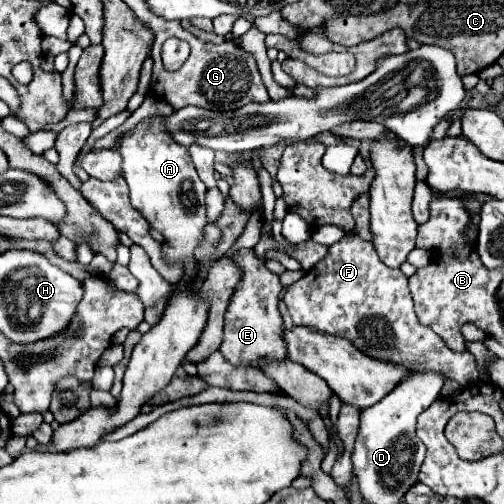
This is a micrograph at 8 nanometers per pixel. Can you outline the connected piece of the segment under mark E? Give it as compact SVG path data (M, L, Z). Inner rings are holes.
M238 249L232 253L232 259L236 259L236 265L240 267L242 279L236 285L236 291L224 315L224 339L220 345L220 353L224 355L224 359L238 367L256 367L256 359L288 359L284 325L278 313L282 289L280 277L264 267L254 249Z

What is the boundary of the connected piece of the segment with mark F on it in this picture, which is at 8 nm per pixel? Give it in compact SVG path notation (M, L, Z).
M344 237L342 241L328 247L328 253L322 261L316 263L310 271L304 273L300 281L290 285L284 293L284 303L290 311L290 317L296 327L312 327L320 333L338 335L348 341L352 341L360 351L364 351L370 357L376 359L392 359L398 363L404 363L410 371L436 371L442 373L446 379L452 379L462 388L476 383L480 379L480 371L476 365L474 355L469 351L456 353L446 347L446 343L428 327L420 325L414 313L412 295L408 291L408 279L400 269L386 267L378 253L374 251L374 245L370 241L362 241L360 237Z

